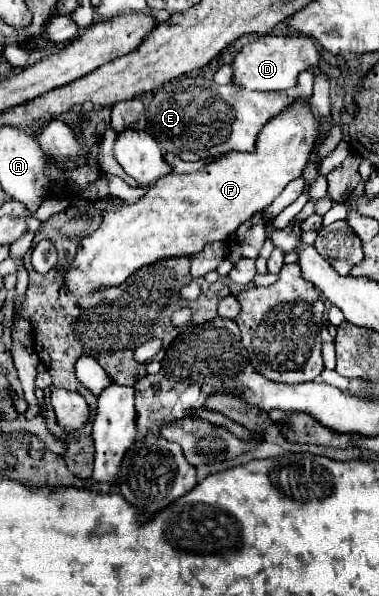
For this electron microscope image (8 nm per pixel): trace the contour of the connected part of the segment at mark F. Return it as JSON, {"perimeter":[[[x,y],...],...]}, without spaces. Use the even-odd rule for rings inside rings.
{"perimeter":[[[295,100],[263,126],[253,152],[227,152],[217,160],[209,162],[203,170],[197,170],[193,174],[163,176],[159,178],[159,182],[149,186],[149,192],[139,202],[123,204],[119,208],[109,206],[105,210],[105,220],[99,226],[99,230],[95,230],[91,236],[79,242],[77,256],[65,276],[67,288],[77,296],[85,296],[99,288],[123,284],[127,276],[131,276],[135,270],[143,266],[153,264],[155,260],[171,256],[195,256],[203,250],[207,242],[229,238],[243,222],[249,222],[255,214],[263,212],[291,180],[303,174],[303,168],[311,160],[313,148],[317,146],[319,136],[323,134],[325,124],[317,122],[309,100]]]}

